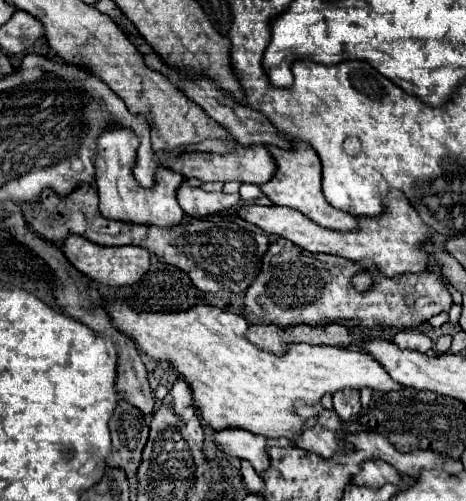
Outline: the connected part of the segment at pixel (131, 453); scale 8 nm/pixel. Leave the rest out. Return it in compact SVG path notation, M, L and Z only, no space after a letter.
M120 401L112 419L112 453L108 457L110 467L120 467L126 475L136 475L142 459L142 451L148 439L150 419L128 401Z

